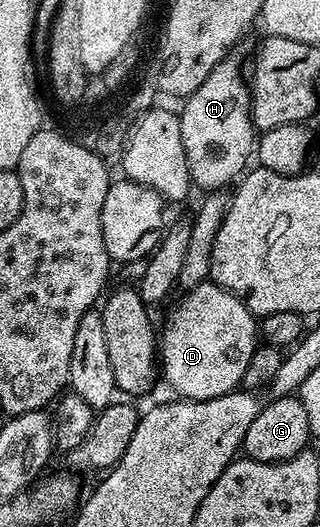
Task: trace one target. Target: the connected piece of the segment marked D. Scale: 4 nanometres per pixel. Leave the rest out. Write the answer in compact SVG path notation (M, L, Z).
M211 280L187 290L183 296L173 307L164 333L162 329L158 337L158 357L162 362L162 369L164 365L164 377L170 388L177 389L181 398L190 401L205 401L231 393L243 382L246 367L258 347L257 318L229 289L224 289Z

